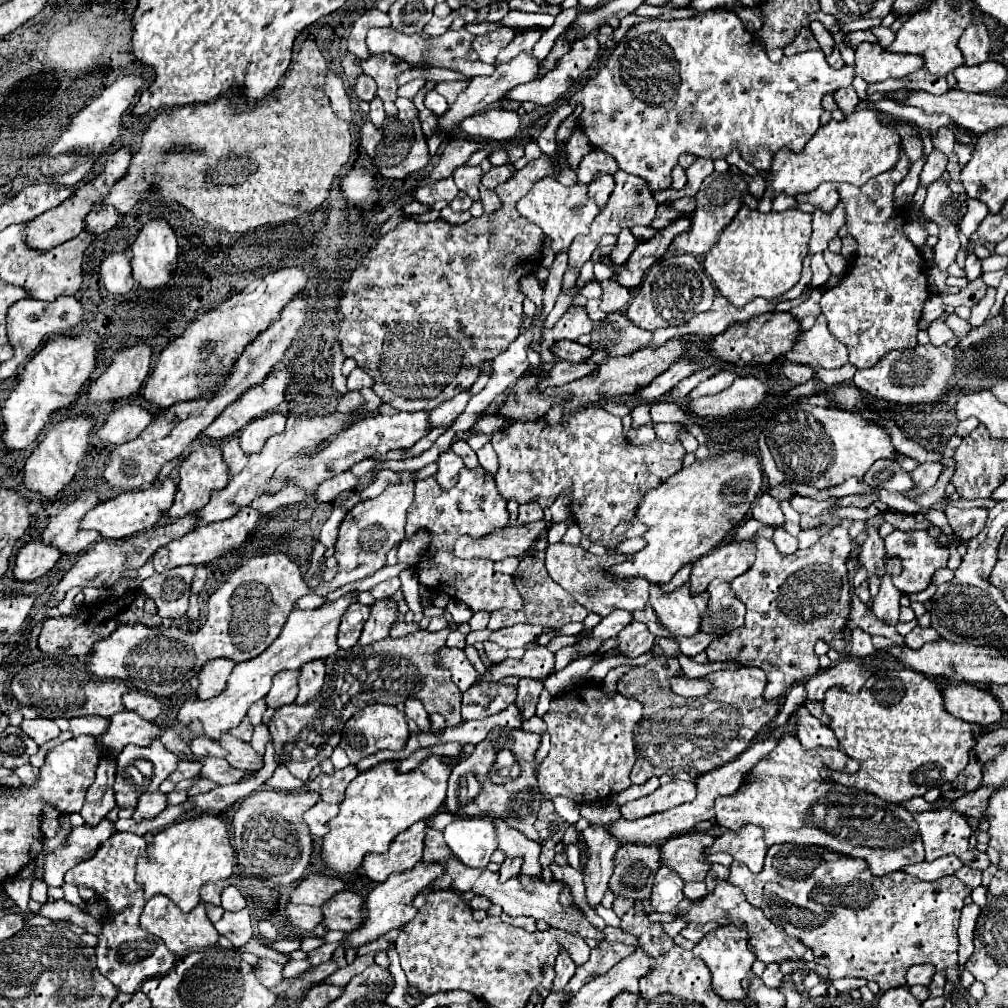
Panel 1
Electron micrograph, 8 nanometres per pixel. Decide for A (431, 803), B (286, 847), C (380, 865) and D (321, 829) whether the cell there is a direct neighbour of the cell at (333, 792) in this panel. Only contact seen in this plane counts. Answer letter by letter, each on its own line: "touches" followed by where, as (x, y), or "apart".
A: touches (347, 787)
B: touches (314, 791)
C: apart
D: touches (329, 802)

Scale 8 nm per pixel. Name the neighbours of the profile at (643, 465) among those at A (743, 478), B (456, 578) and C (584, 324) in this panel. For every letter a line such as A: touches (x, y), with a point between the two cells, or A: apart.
A: touches (653, 488)
B: touches (497, 489)
C: apart

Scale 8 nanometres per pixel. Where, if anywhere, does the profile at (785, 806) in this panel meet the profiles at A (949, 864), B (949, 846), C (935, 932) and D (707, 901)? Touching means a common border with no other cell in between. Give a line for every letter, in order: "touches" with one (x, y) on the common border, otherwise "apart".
A: touches (913, 863)
B: touches (920, 835)
C: touches (842, 855)
D: apart

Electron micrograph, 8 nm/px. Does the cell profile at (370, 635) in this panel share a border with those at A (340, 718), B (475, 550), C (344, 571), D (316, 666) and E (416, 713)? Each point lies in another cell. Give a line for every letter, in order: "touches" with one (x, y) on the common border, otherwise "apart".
A: touches (374, 642)
B: apart
C: apart
D: apart
E: apart

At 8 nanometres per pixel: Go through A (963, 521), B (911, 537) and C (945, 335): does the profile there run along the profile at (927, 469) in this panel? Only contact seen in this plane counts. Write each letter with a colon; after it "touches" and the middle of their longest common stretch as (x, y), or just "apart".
A: apart
B: apart
C: apart

